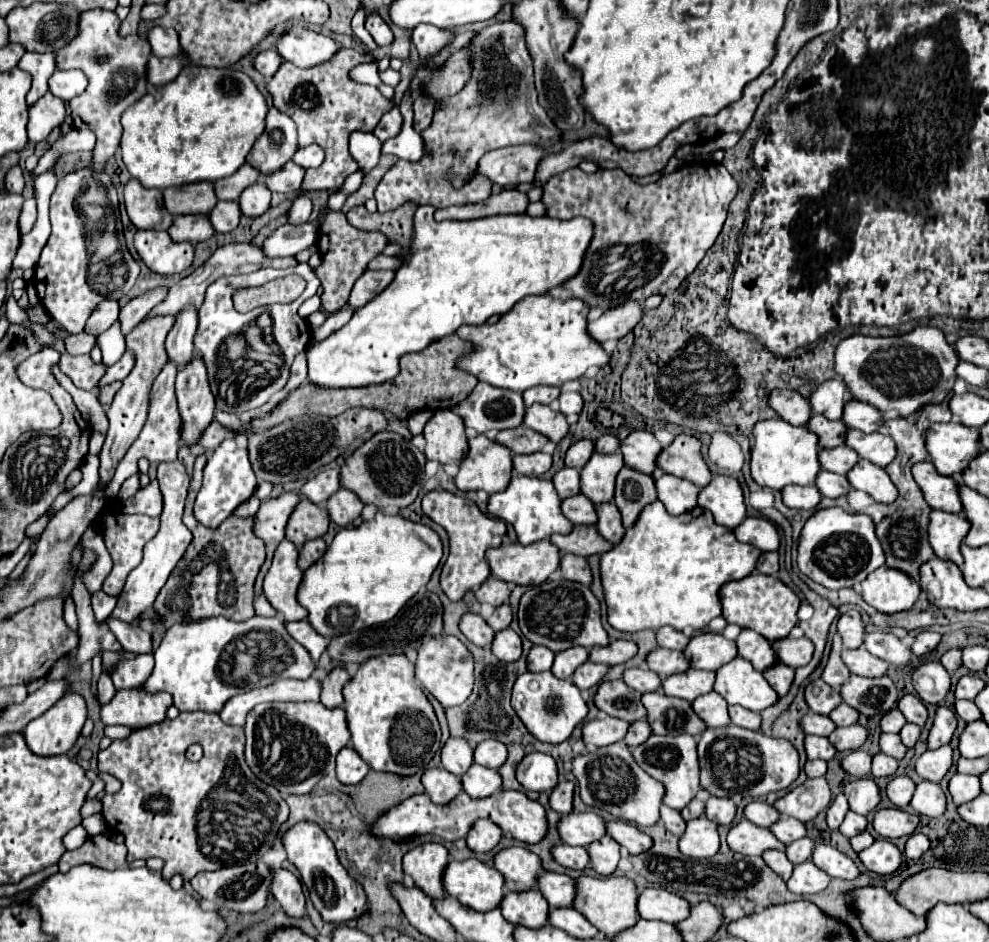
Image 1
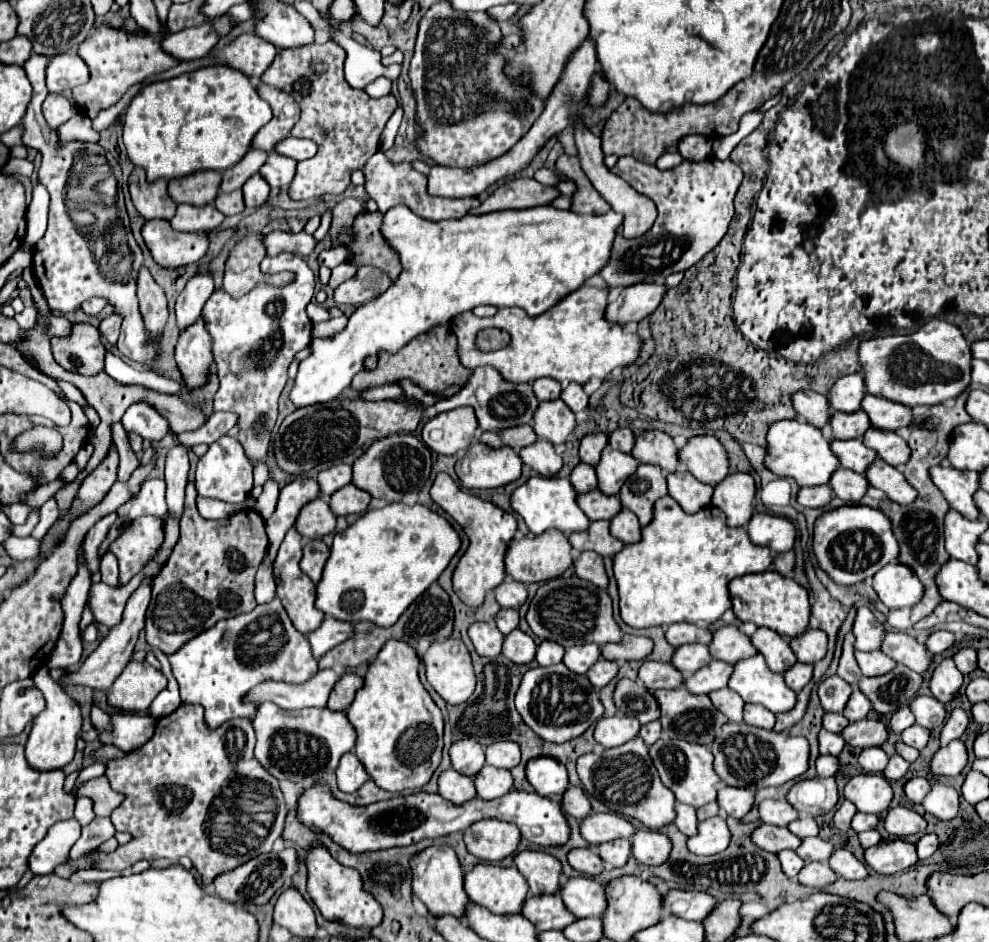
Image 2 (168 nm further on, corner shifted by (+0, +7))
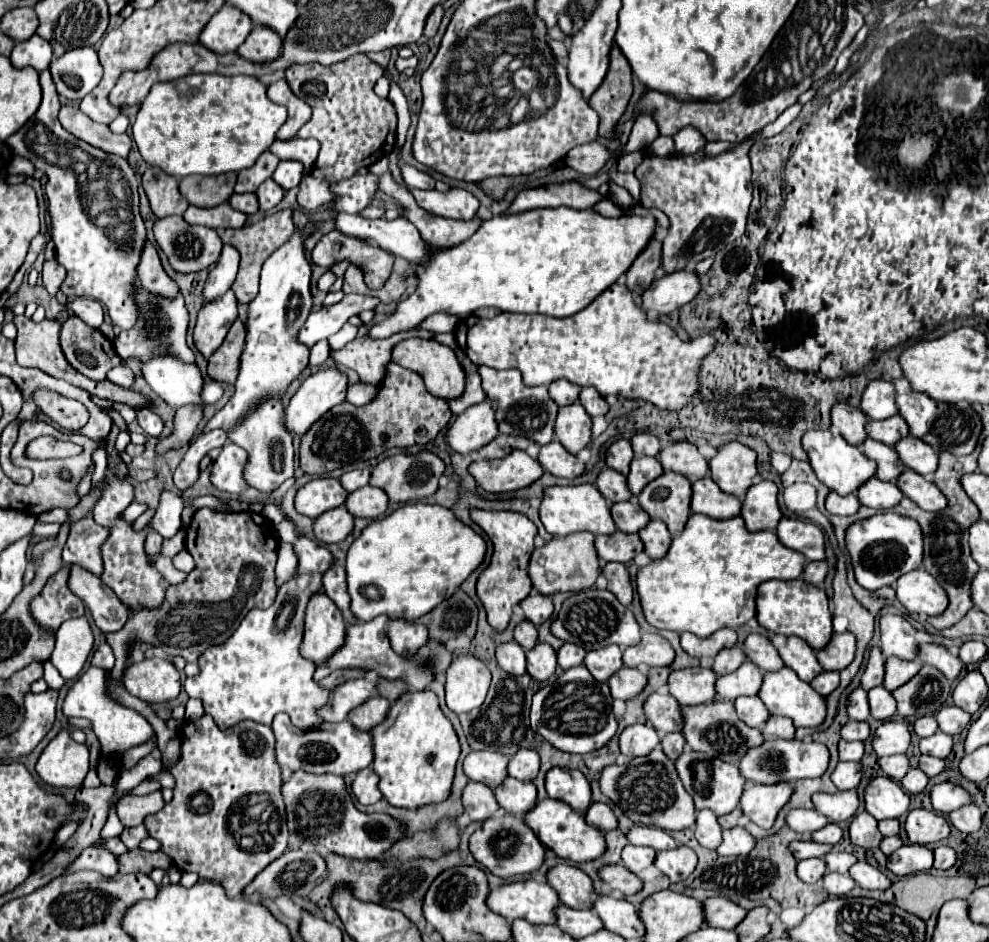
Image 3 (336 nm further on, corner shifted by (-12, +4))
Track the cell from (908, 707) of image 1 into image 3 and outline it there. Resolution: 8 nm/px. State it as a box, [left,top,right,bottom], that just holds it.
[936,705,970,735]

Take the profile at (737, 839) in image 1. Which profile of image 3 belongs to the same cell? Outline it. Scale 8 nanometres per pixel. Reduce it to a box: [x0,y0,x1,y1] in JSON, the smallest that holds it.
[790,841,832,859]

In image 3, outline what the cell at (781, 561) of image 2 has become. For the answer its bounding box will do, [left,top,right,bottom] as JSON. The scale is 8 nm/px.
[802,561,828,587]

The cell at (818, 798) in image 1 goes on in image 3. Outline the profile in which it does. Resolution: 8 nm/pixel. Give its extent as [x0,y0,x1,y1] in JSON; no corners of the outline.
[812,791,860,823]

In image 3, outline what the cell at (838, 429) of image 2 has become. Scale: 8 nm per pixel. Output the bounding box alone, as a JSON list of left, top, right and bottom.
[866,415,910,447]

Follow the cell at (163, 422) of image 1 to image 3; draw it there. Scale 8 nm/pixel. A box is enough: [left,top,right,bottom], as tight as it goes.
[137,408,164,437]

